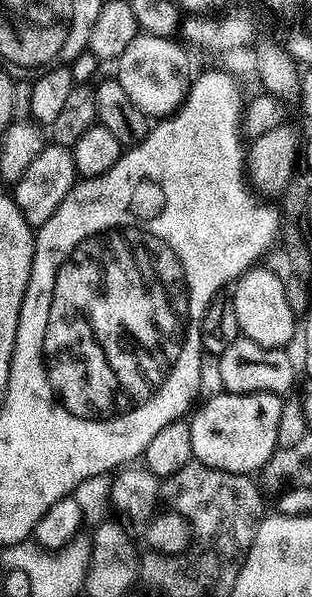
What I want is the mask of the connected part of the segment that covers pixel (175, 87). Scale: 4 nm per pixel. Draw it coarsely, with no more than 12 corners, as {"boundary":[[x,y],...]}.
{"boundary":[[141,32],[114,80],[149,118],[188,94],[188,57],[170,37]]}

